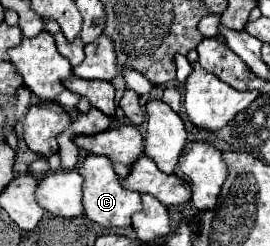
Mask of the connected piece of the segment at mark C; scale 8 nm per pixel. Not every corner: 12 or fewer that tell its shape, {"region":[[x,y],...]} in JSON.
{"region":[[103,155],[77,169],[85,215],[127,227],[141,195],[121,187]]}

